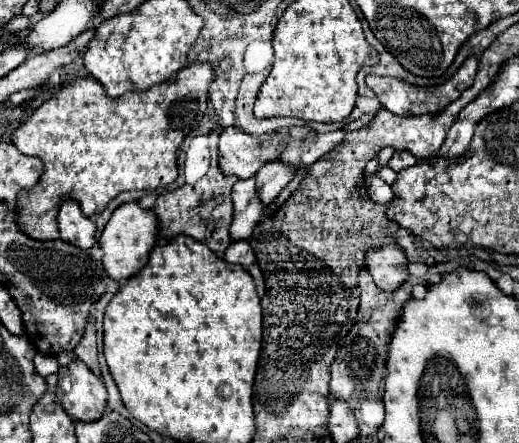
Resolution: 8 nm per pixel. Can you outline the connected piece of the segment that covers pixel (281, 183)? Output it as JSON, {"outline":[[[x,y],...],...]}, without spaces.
{"outline":[[[281,160],[265,162],[257,172],[257,192],[261,202],[269,204],[271,200],[275,200],[277,194],[293,180],[293,176],[295,176],[295,166]]]}

